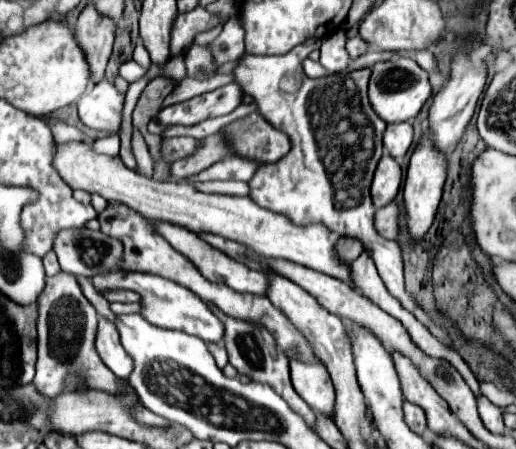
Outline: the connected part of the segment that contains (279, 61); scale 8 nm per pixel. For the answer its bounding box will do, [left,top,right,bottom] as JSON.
[234,39,454,349]

